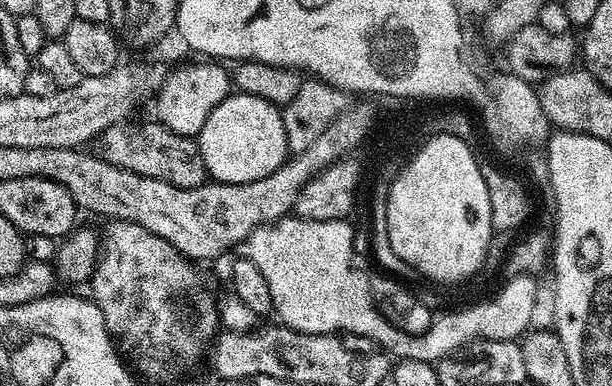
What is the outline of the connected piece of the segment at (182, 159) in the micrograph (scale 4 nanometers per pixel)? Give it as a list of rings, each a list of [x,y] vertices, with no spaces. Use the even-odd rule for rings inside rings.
[[[160,123],[138,126],[130,124],[113,125],[103,131],[96,141],[96,152],[99,157],[136,175],[148,175],[152,179],[160,179],[164,183],[172,183],[185,189],[201,185],[207,180],[204,159],[200,155],[195,138],[176,135]]]

